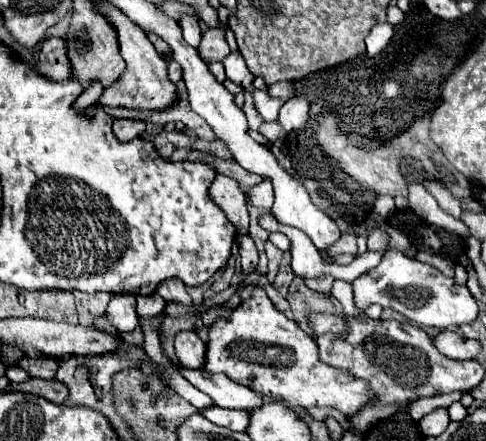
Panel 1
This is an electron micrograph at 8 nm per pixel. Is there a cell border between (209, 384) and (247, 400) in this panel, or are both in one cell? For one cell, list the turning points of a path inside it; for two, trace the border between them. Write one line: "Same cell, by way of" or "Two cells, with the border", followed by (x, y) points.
Same cell, by way of (210, 387)

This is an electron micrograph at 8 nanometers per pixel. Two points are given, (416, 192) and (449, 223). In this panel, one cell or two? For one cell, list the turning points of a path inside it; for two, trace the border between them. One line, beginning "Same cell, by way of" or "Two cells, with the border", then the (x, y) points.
Same cell, by way of (429, 208)

